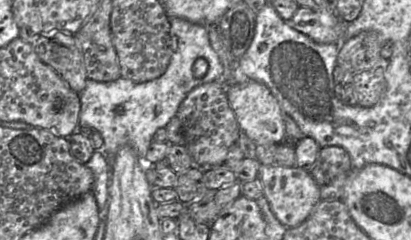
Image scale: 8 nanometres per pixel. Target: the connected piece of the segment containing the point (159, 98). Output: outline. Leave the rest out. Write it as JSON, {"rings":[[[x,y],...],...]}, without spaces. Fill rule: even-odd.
{"rings":[[[177,17],[170,18],[170,26],[173,55],[162,76],[144,83],[136,83],[122,76],[111,82],[88,79],[79,94],[81,111],[78,127],[89,126],[101,133],[104,139],[101,151],[110,161],[123,146],[132,147],[140,159],[145,159],[155,132],[166,128],[187,94],[198,85],[223,80],[224,68],[210,44],[207,27]],[[198,58],[208,63],[203,77],[194,76],[193,66]]]}

